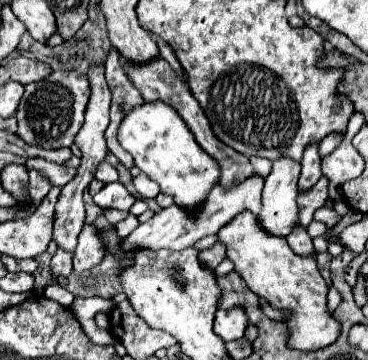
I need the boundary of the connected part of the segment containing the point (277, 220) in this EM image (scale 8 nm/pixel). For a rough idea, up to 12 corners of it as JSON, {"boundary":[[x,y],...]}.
{"boundary":[[273,161],[265,177],[263,231],[287,237],[299,221],[301,165]]}

